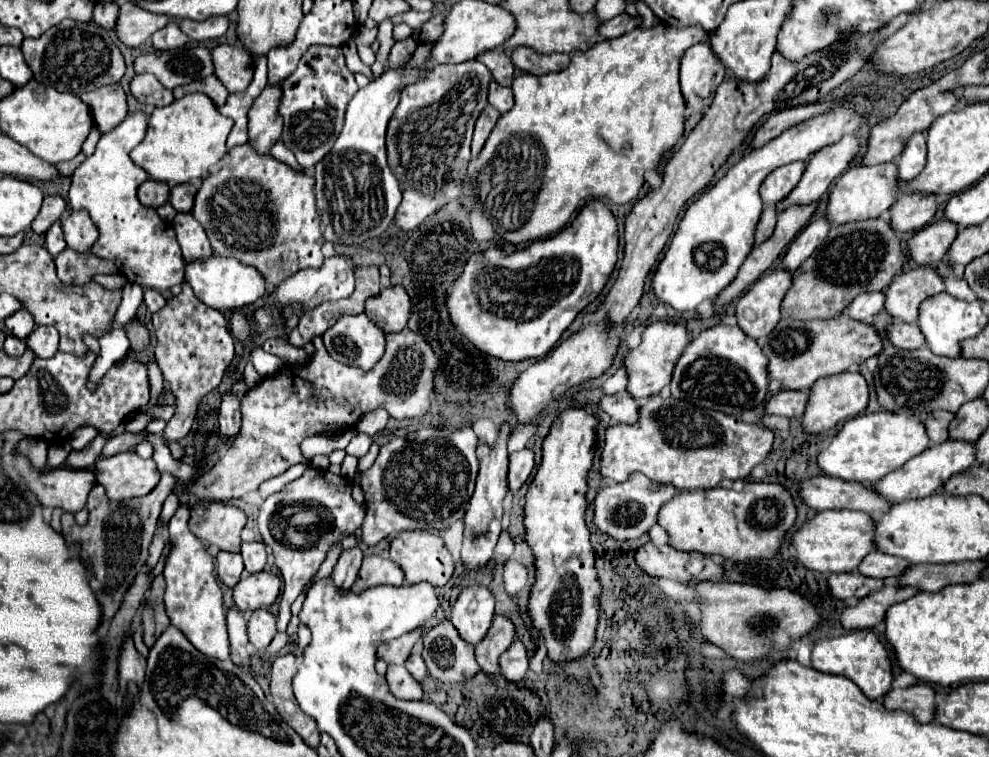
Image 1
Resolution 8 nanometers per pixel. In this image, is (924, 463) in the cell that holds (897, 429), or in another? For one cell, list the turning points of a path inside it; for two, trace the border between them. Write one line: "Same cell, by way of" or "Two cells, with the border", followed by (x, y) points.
Two cells, with the border (872, 485), (879, 483), (885, 476), (890, 475), (891, 472), (898, 471), (911, 458), (930, 448), (931, 444)

